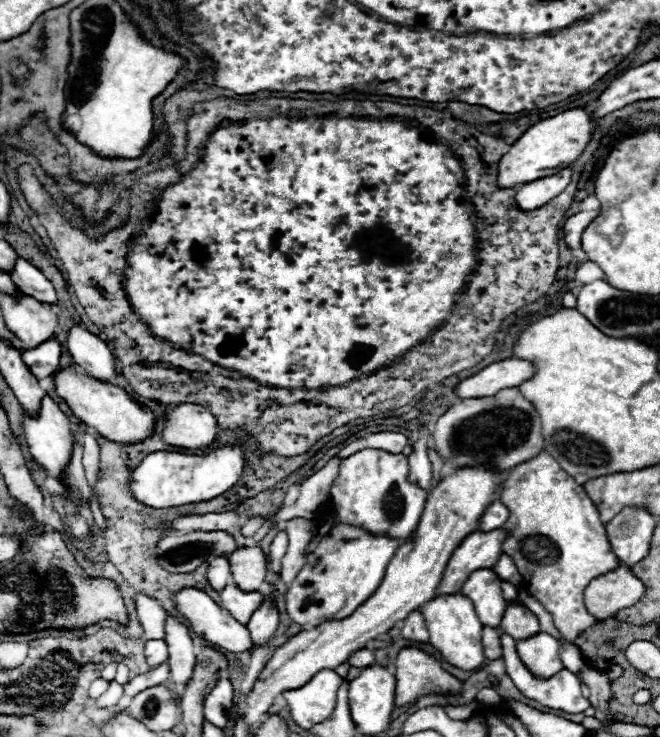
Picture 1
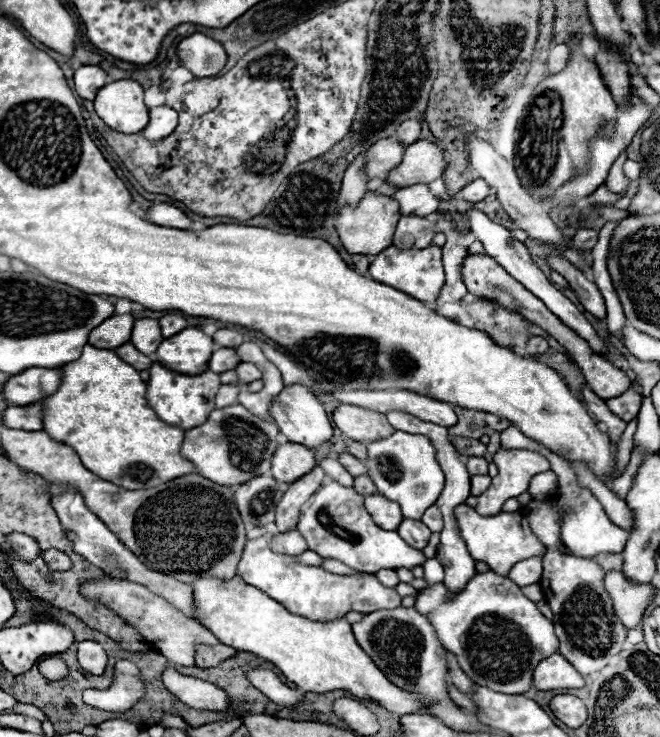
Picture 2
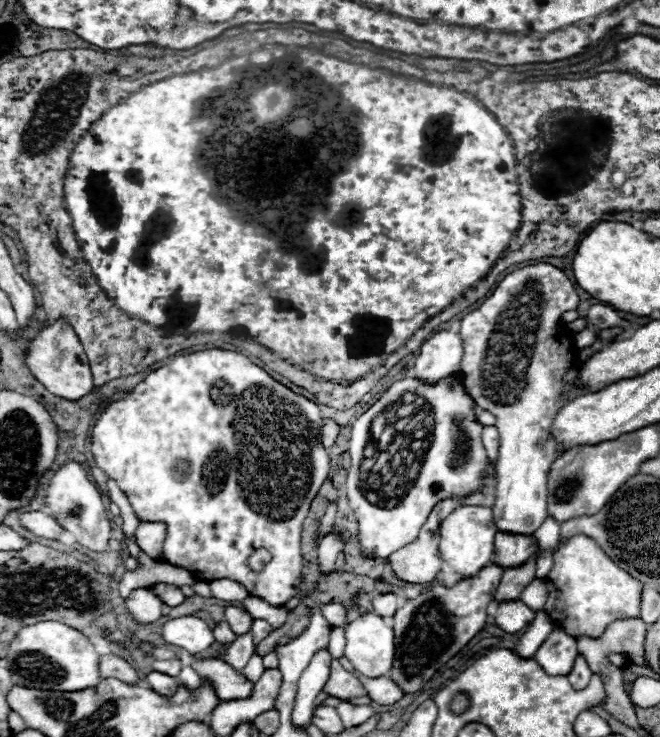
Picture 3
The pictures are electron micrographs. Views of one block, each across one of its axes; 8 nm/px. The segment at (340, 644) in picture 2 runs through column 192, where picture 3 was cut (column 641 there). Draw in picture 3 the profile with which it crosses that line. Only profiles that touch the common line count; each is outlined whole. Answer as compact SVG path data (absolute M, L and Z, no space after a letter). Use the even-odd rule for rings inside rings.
M580 534L560 546L554 554L554 568L546 578L546 586L550 596L544 612L548 612L548 616L574 638L598 638L614 620L640 618L640 594L644 584L616 566L588 536Z

